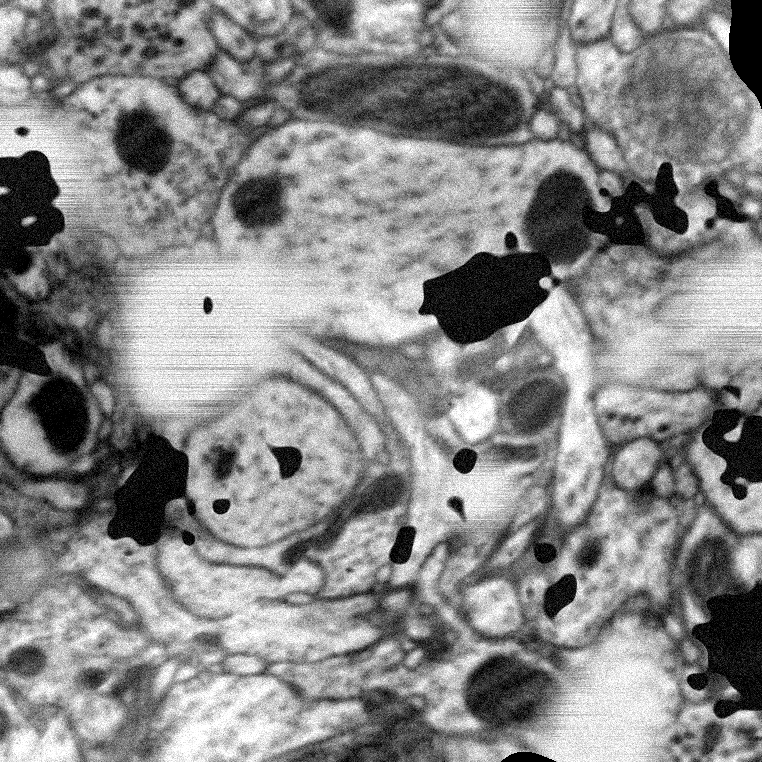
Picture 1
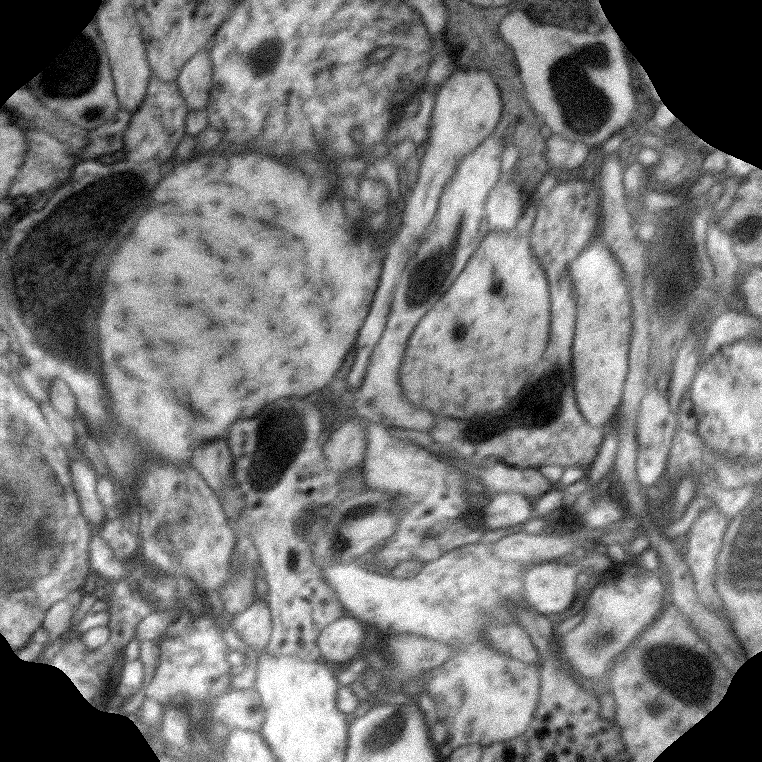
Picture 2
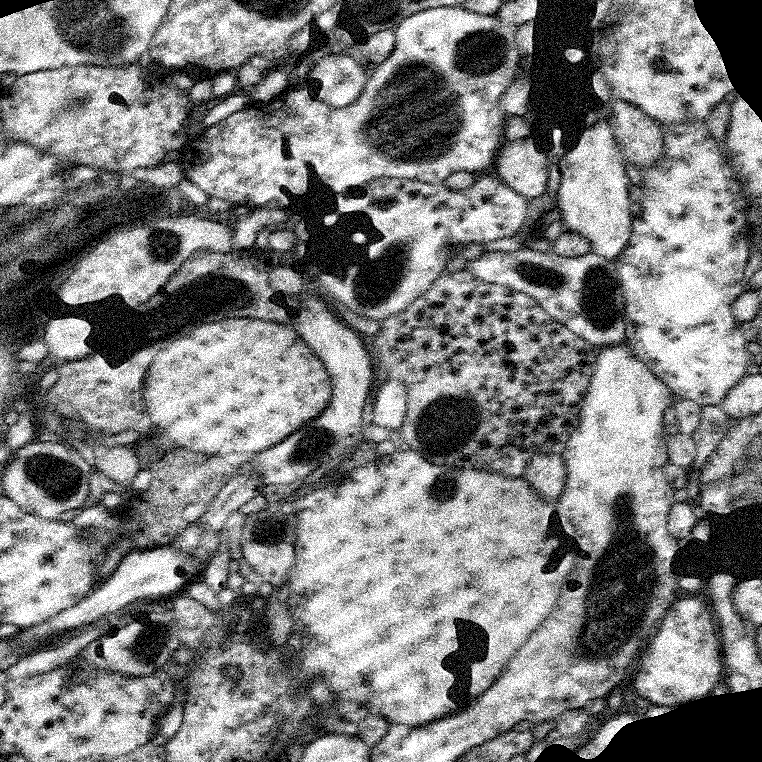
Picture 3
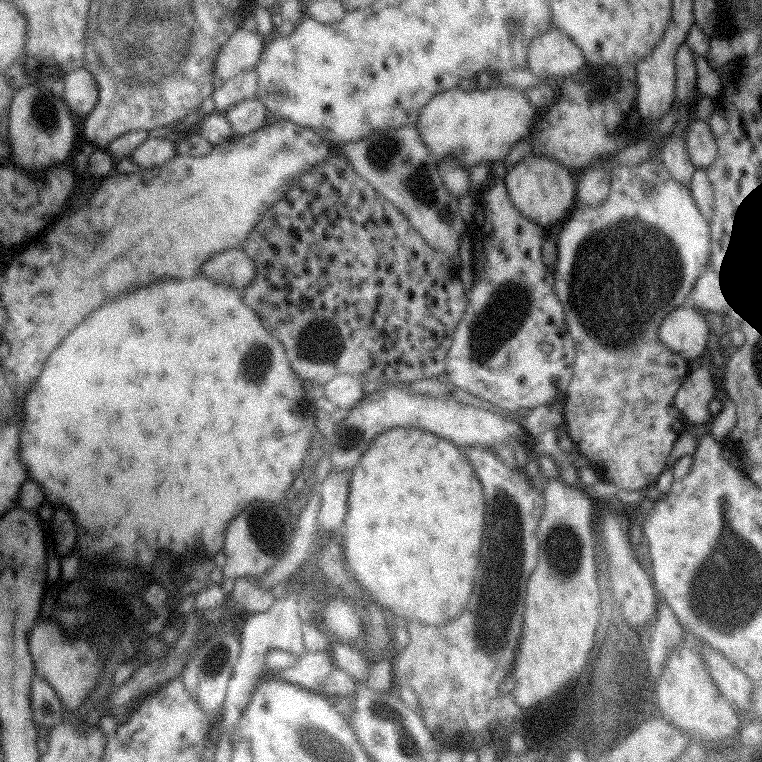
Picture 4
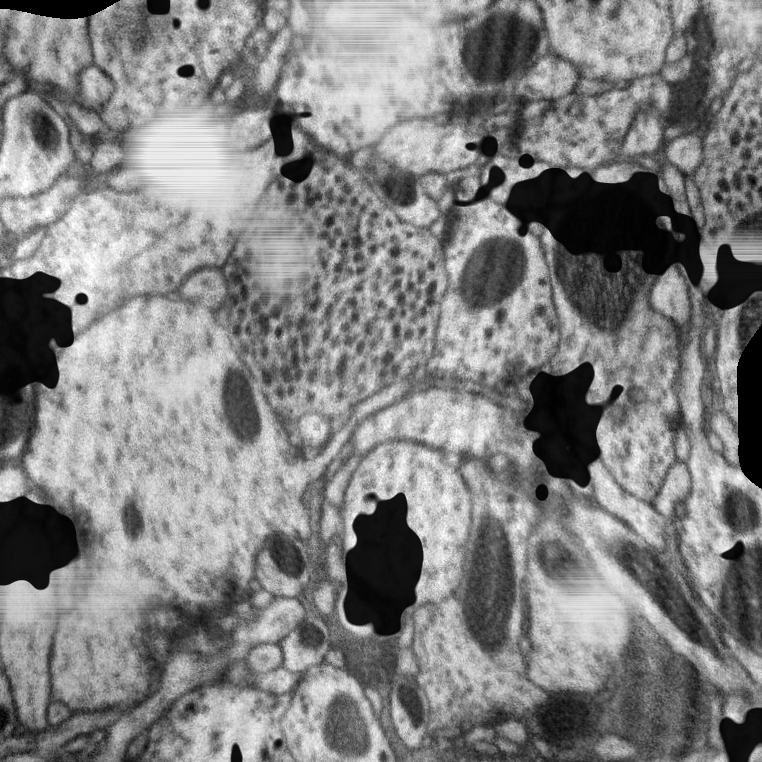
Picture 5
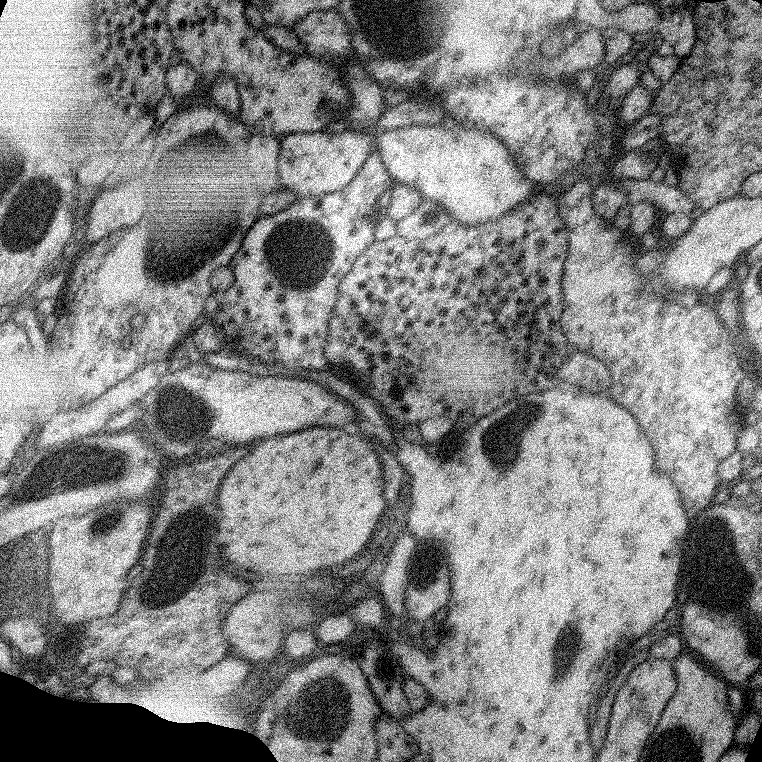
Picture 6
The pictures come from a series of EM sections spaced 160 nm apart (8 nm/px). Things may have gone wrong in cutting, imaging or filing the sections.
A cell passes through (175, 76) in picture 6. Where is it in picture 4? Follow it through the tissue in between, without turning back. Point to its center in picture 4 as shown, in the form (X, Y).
(702, 145)

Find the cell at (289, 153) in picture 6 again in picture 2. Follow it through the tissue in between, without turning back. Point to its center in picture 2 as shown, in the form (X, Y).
(339, 643)

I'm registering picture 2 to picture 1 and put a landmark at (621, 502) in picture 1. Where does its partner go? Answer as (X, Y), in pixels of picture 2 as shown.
(376, 643)

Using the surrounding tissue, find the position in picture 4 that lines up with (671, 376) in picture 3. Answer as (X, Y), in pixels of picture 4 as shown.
(292, 106)

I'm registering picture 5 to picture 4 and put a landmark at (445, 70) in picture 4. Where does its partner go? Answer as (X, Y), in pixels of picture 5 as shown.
(430, 93)

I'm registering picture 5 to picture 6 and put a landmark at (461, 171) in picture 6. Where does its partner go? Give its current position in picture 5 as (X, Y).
(393, 158)

